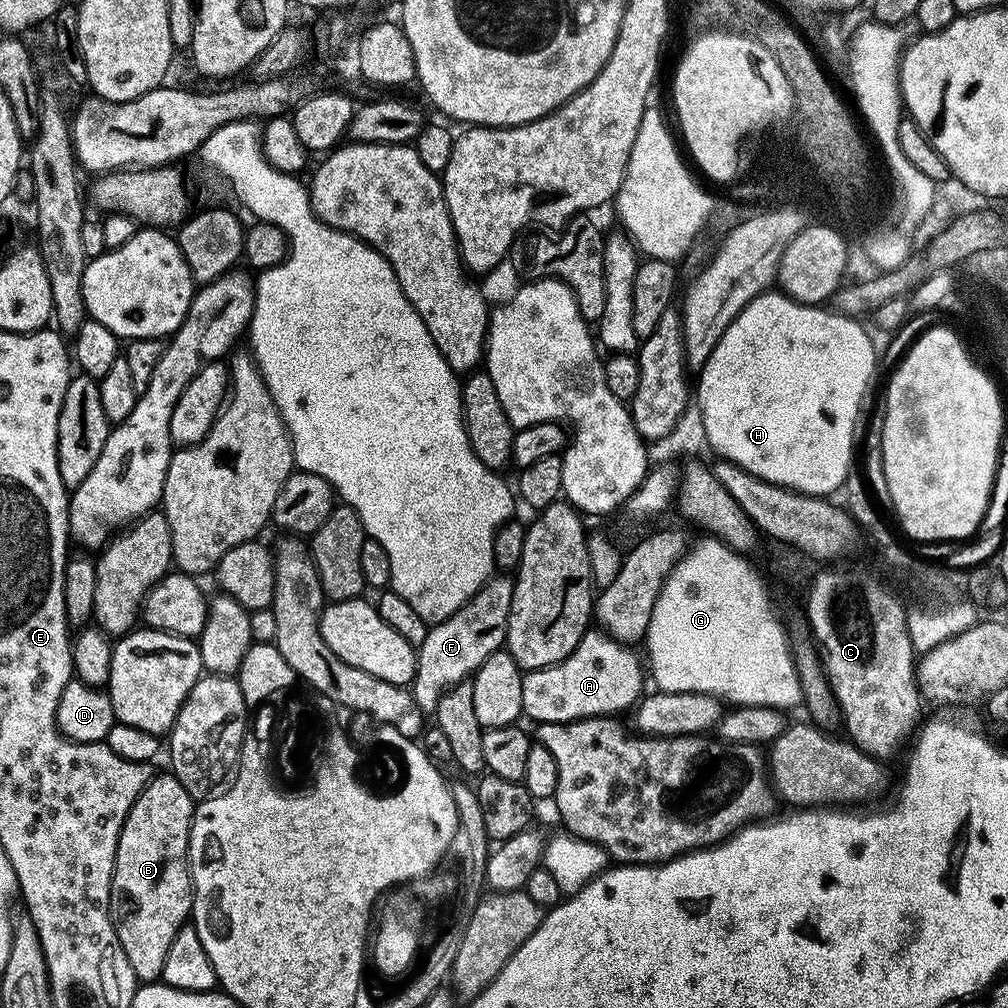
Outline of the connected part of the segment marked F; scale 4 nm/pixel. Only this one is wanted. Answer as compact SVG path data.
M507 575L489 577L488 582L450 618L431 625L425 641L418 645L415 678L410 691L420 712L426 716L435 713L437 703L446 691L458 682L469 679L490 654L499 651L507 643L514 582L511 577L504 576Z

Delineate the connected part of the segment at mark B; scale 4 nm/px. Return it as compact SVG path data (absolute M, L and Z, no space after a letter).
M173 774L153 775L152 781L138 794L128 811L116 847L116 861L112 871L112 903L118 942L126 950L126 958L134 970L137 981L160 980L162 966L166 966L166 953L170 942L192 915L192 874L188 867L188 832L192 829L194 799Z

